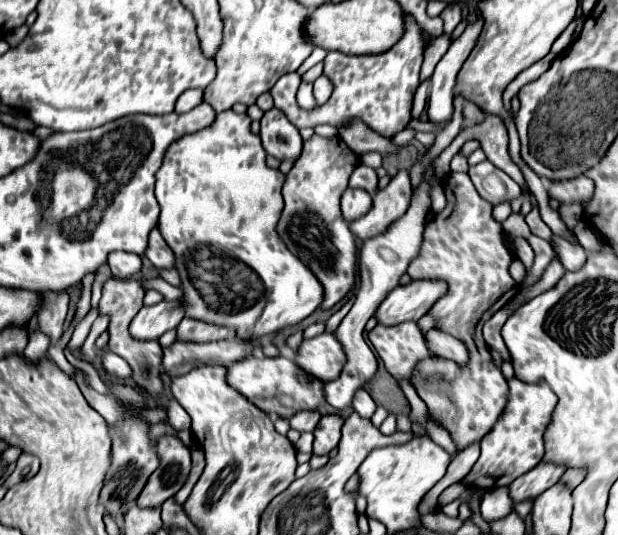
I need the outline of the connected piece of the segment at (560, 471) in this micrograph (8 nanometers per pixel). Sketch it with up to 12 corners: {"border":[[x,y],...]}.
{"border":[[540,461],[510,483],[514,503],[538,497],[564,475],[566,465]]}

